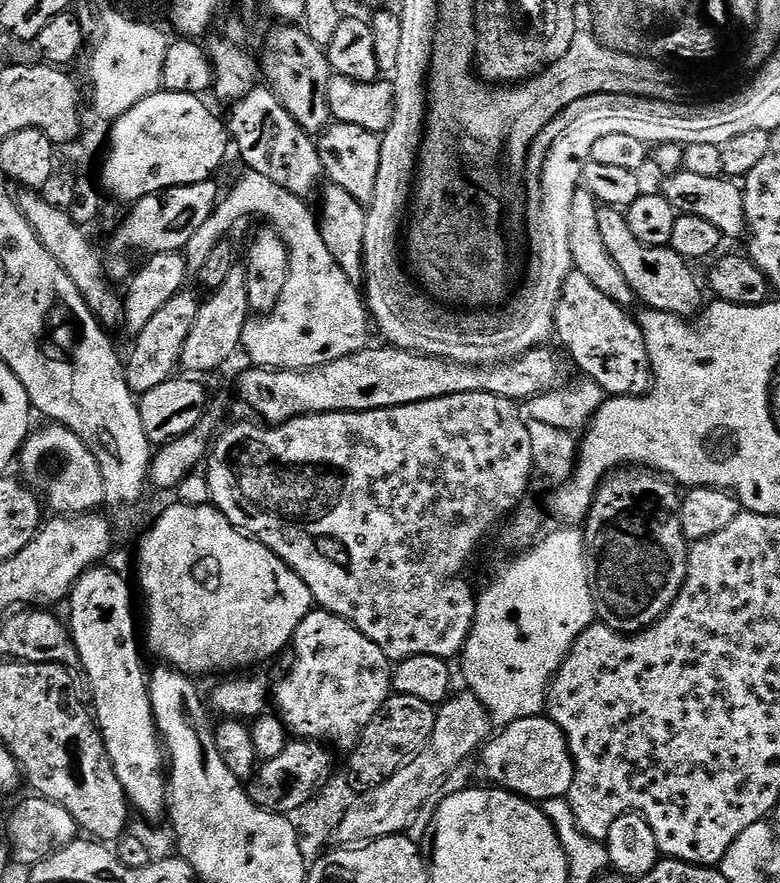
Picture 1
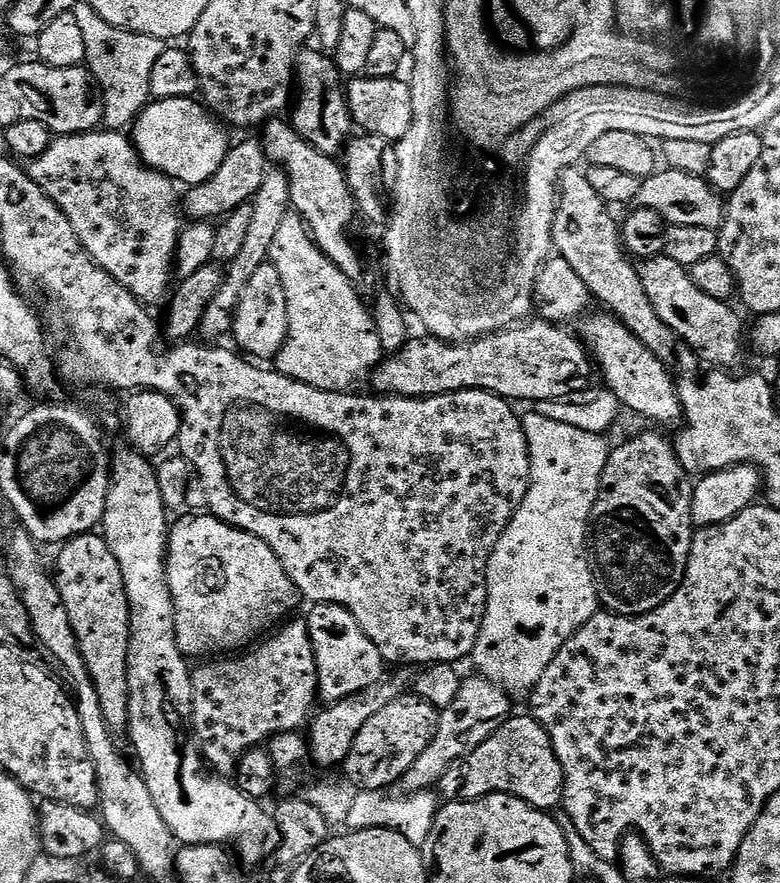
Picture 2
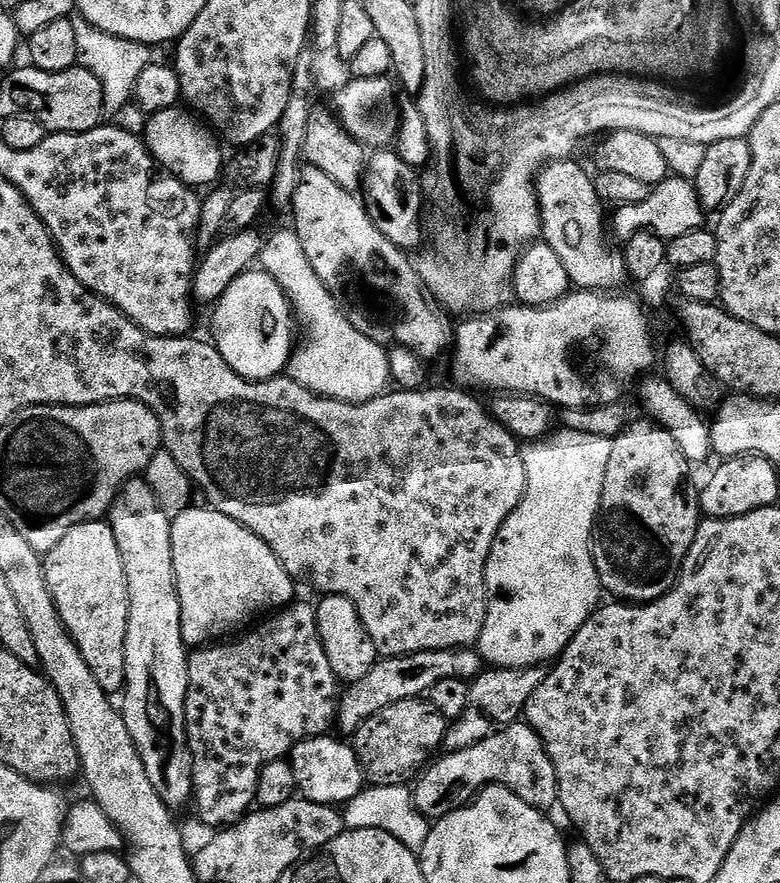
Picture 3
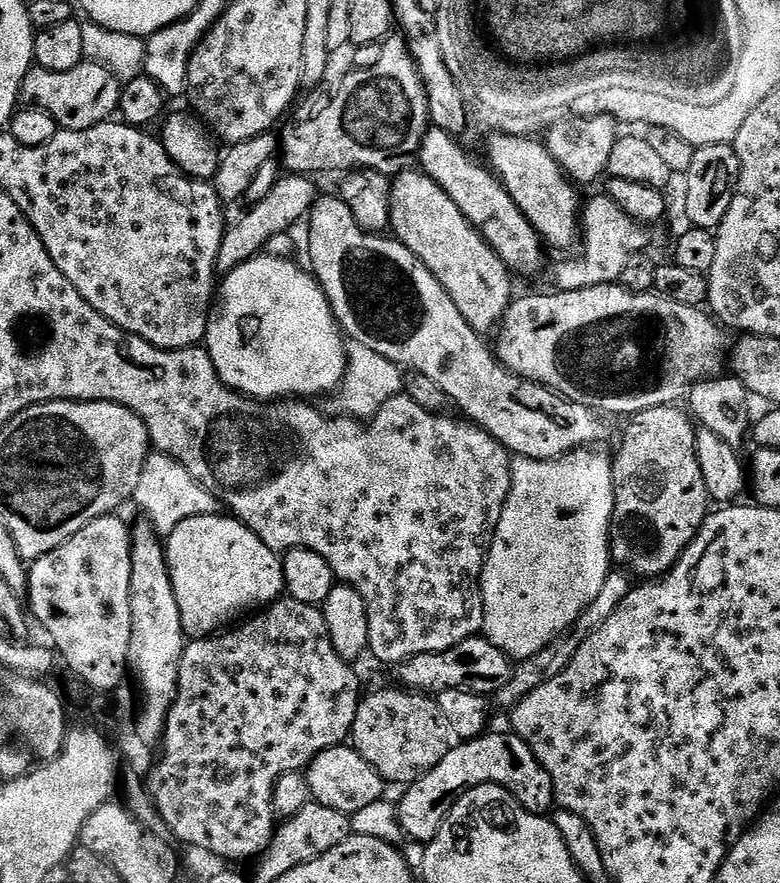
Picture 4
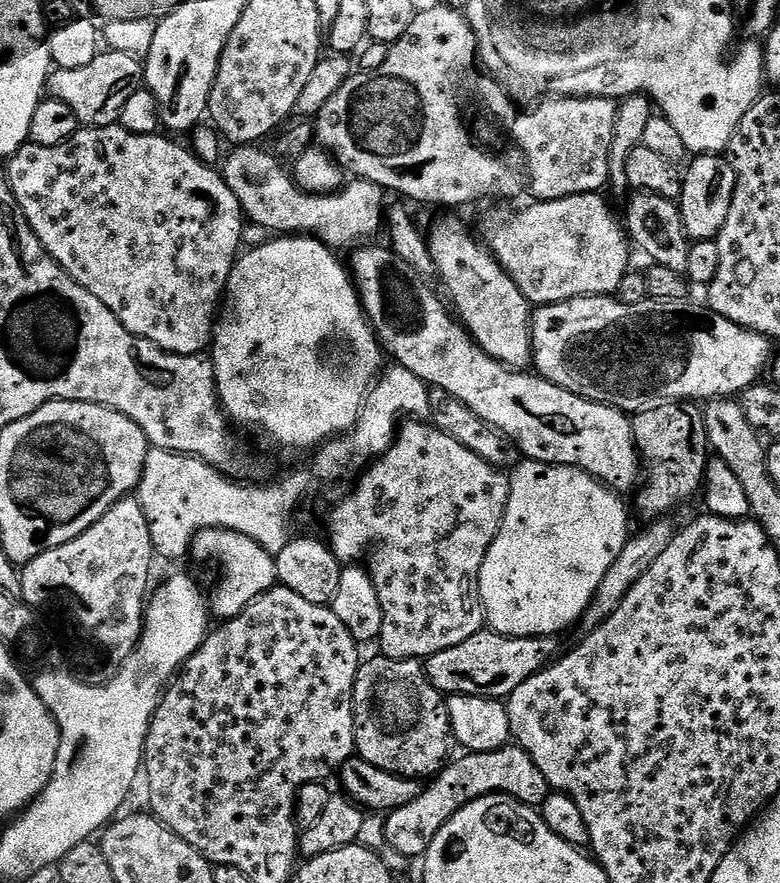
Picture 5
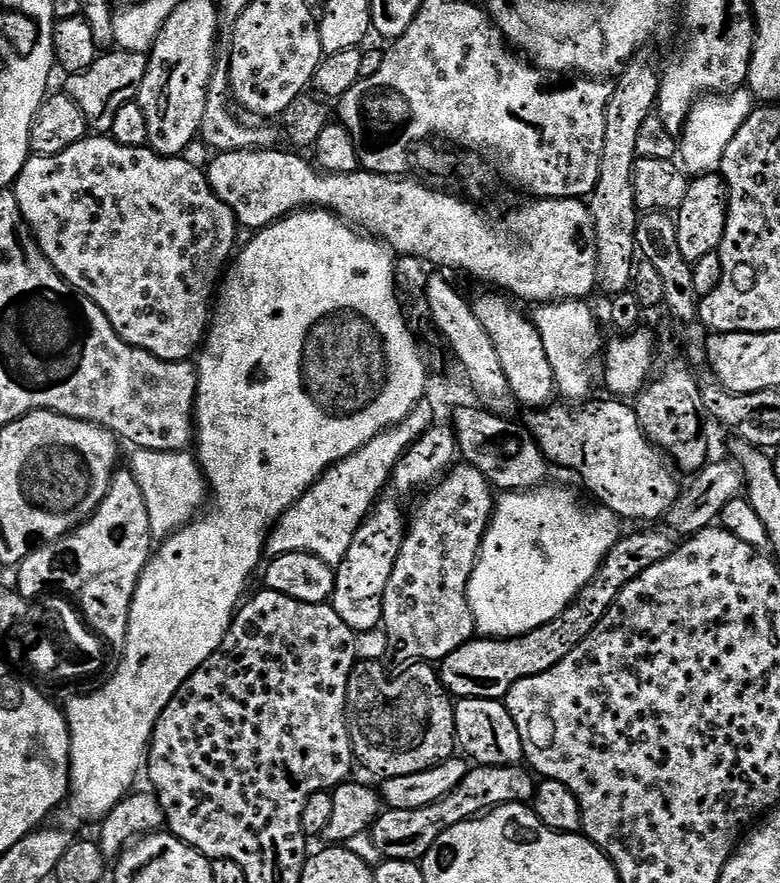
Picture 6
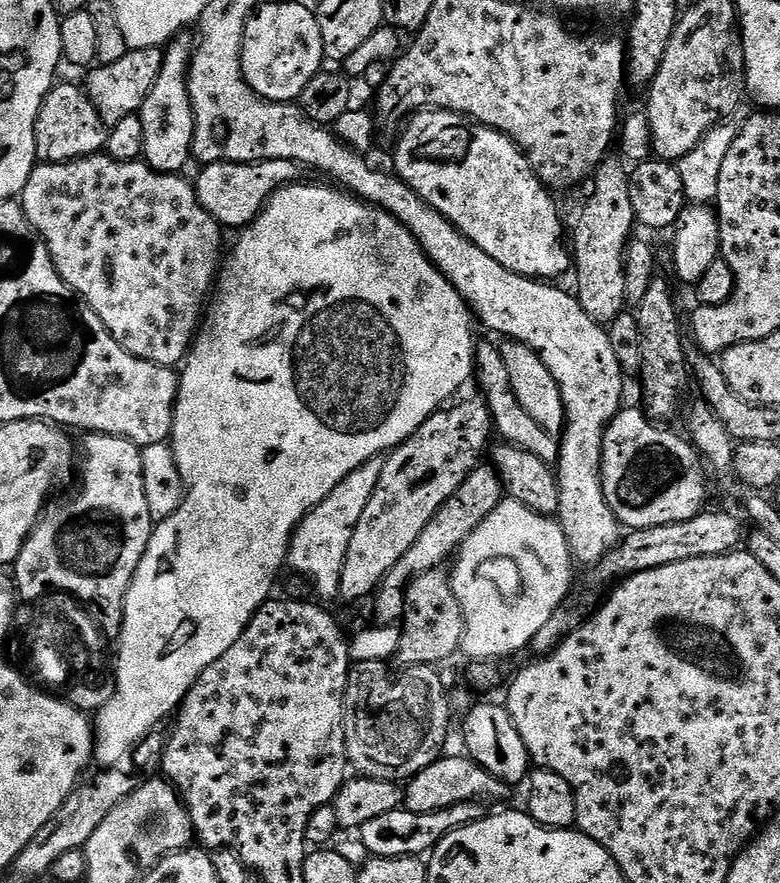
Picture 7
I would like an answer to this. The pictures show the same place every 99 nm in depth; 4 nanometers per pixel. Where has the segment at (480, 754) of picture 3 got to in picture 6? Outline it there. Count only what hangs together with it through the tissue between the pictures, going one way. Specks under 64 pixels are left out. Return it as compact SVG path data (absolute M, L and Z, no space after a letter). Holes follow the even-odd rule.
M476 766L446 798L418 810L384 810L372 823L370 837L372 844L381 852L384 860L419 861L434 846L437 838L450 826L471 820L503 804L522 804L536 795L537 781L527 767Z

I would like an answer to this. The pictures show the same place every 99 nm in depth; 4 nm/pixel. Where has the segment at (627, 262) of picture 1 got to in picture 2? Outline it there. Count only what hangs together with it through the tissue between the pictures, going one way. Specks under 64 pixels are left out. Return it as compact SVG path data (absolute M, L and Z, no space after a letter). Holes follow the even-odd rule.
M671 255L655 256L652 260L639 261L642 287L646 290L650 302L658 318L674 330L674 334L693 352L697 353L701 361L704 360L716 370L732 370L736 363L744 356L746 348L746 324L740 321L740 316L727 300L710 298L710 294L698 290L694 286L694 278L689 269L678 266Z

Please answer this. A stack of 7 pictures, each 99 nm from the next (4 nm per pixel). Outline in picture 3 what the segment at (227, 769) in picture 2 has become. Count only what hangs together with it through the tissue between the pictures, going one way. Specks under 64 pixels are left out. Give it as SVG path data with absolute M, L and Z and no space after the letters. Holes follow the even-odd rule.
M293 602L286 608L281 608L275 614L267 617L265 624L257 623L249 636L231 642L216 642L211 646L200 646L188 658L188 689L186 690L186 706L184 707L184 725L188 735L188 754L192 757L192 795L196 804L196 816L204 824L209 824L212 830L227 828L239 823L247 816L256 804L258 794L258 778L260 772L275 760L291 757L292 748L298 742L308 740L312 736L323 736L333 727L342 697L341 681L336 679L334 666L330 666L330 658L326 658L326 646L318 634L318 618L315 607L310 603Z

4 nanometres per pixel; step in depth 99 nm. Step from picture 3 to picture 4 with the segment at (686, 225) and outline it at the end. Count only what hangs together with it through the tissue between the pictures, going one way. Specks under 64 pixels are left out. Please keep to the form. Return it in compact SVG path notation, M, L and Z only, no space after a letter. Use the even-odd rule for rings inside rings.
M600 194L582 208L582 243L580 256L564 260L556 268L552 280L561 292L577 292L590 286L617 283L626 267L626 258L647 249L649 229L626 215L607 194Z

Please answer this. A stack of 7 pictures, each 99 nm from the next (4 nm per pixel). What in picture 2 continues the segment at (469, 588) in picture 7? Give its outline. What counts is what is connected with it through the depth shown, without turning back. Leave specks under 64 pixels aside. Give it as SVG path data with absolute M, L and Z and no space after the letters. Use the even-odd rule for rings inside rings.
M528 410L528 413L523 413L522 419L524 421L526 442L528 443L528 453L532 459L532 481L530 482L528 493L522 502L522 506L518 506L518 510L514 514L510 526L502 534L502 538L498 538L498 546L494 546L494 554L490 554L490 562L488 563L488 605L486 606L486 614L482 622L482 630L478 634L478 642L474 646L470 657L471 663L476 663L475 671L479 675L485 676L487 680L494 682L508 694L513 694L512 692L531 693L532 689L536 687L536 683L542 678L542 674L546 674L546 666L550 666L550 662L554 662L558 650L562 650L565 642L589 618L595 616L598 611L596 579L592 577L592 566L588 547L590 544L592 508L601 494L600 483L602 482L602 470L606 466L610 451L610 444L604 441L605 437L599 432L578 430L578 426L566 426L566 422L553 422L552 419L538 414L535 410Z

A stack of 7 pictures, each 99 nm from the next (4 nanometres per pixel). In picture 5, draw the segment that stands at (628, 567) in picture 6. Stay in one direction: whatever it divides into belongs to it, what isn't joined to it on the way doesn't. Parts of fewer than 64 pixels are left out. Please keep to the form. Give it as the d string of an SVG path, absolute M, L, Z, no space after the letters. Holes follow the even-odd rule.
M481 630L478 634L466 638L466 642L458 642L458 646L450 646L450 650L442 650L427 657L426 675L429 682L442 694L485 696L488 700L503 701L511 696L514 690L518 690L522 682L526 682L531 676L549 667L550 661L557 655L556 642L551 636L503 636L491 630Z

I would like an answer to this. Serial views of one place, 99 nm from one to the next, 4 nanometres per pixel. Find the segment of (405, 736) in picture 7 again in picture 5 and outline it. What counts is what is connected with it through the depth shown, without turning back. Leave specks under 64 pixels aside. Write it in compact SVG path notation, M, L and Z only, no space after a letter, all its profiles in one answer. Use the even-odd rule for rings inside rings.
M376 654L373 660L365 659L354 678L352 713L356 752L359 759L370 762L370 766L405 778L431 778L449 763L448 751L454 748L454 741L448 706L442 693L429 682L421 661L391 660L383 654Z

